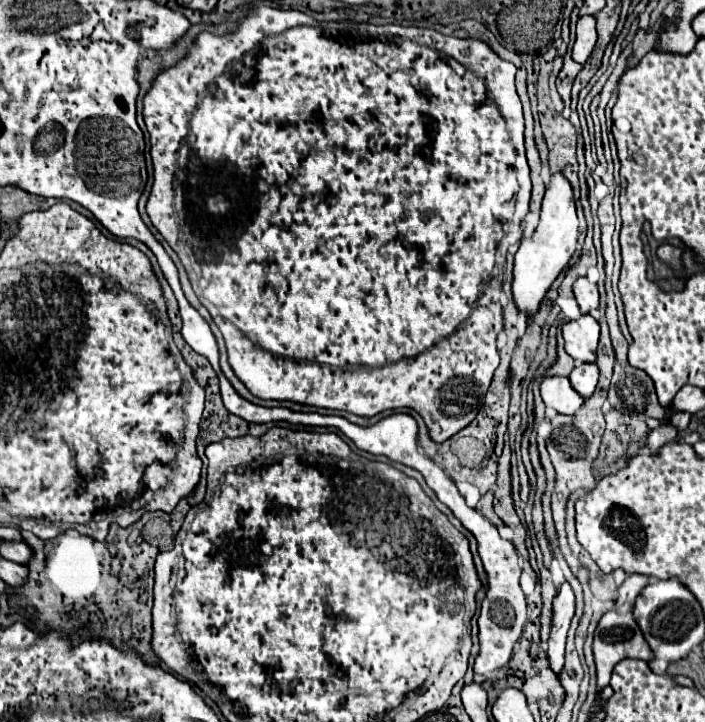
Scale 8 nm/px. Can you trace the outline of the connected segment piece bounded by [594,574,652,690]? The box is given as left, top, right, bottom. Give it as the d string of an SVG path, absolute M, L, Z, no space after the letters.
M632 574L624 580L624 584L618 588L618 598L616 598L616 614L606 612L596 628L594 634L594 658L596 658L596 672L598 672L598 690L604 688L610 682L610 672L612 668L624 660L624 658L638 658L644 662L652 660L652 648L648 642L644 642L644 636L640 634L640 628L636 626L636 620L632 618L632 606L636 602L636 596L640 590L650 584L652 578L642 576L642 574Z

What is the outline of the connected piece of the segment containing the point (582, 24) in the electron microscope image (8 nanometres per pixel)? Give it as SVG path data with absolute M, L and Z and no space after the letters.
M582 16L576 26L576 42L572 48L572 58L578 64L584 64L592 54L596 44L596 20L594 16Z

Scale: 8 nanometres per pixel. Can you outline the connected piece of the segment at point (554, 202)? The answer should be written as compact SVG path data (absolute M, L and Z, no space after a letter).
M554 174L550 178L550 184L546 186L540 224L534 230L532 238L520 242L514 260L514 280L512 280L514 304L528 320L532 320L538 314L544 296L548 294L558 274L568 266L572 254L576 252L576 234L578 234L578 218L570 182L562 174Z

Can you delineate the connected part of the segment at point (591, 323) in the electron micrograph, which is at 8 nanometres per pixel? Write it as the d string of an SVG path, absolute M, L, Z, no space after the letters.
M584 314L578 320L566 322L562 326L562 334L566 340L566 352L580 362L596 362L596 348L600 338L600 324Z

